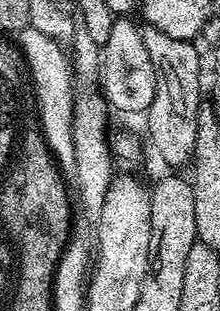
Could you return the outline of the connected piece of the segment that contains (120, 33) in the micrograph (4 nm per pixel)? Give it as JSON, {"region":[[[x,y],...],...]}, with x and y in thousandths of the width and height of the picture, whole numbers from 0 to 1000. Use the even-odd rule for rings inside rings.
{"region":[[[591,55],[523,58],[491,103],[491,132],[455,141],[455,293],[523,360],[536,354],[573,370],[641,373],[677,360],[691,312],[718,283],[718,251],[673,186],[673,158],[655,158],[655,119],[632,77],[609,77],[600,64]]]}

